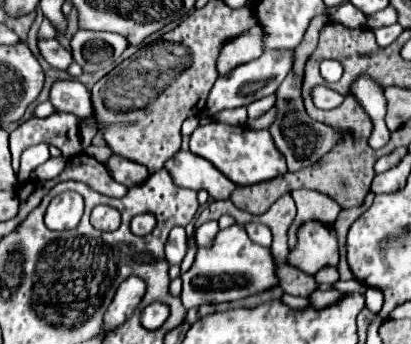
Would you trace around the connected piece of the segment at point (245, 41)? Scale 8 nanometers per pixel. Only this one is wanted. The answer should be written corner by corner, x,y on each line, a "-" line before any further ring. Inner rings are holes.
258,26
234,36
222,46
222,52
218,54
217,70
219,76
225,76
232,69
258,58
262,54
262,42

